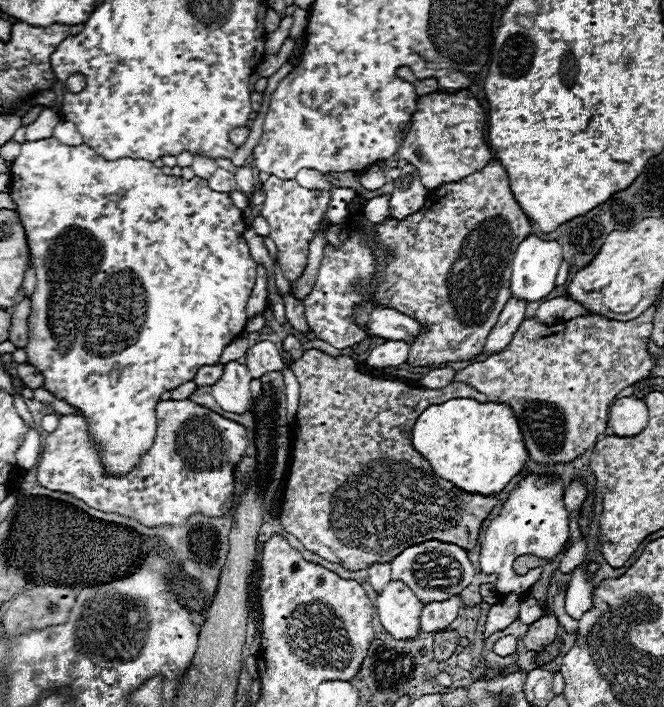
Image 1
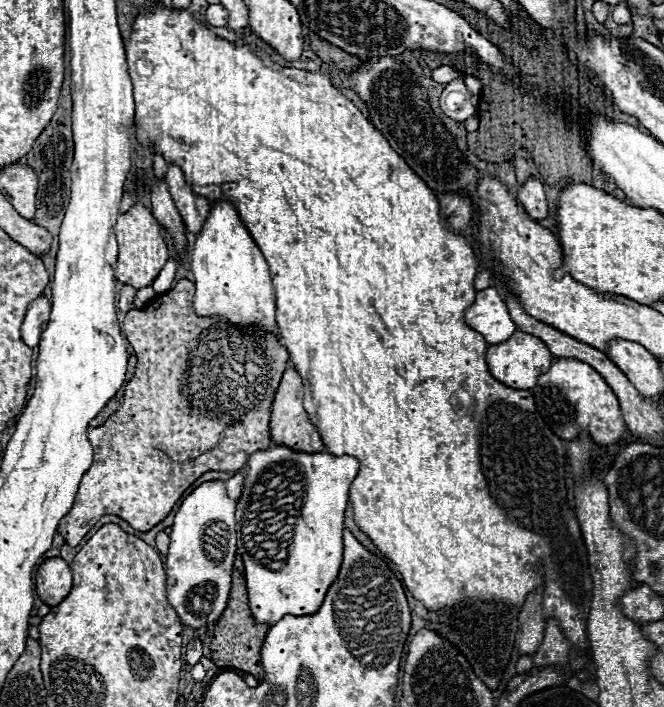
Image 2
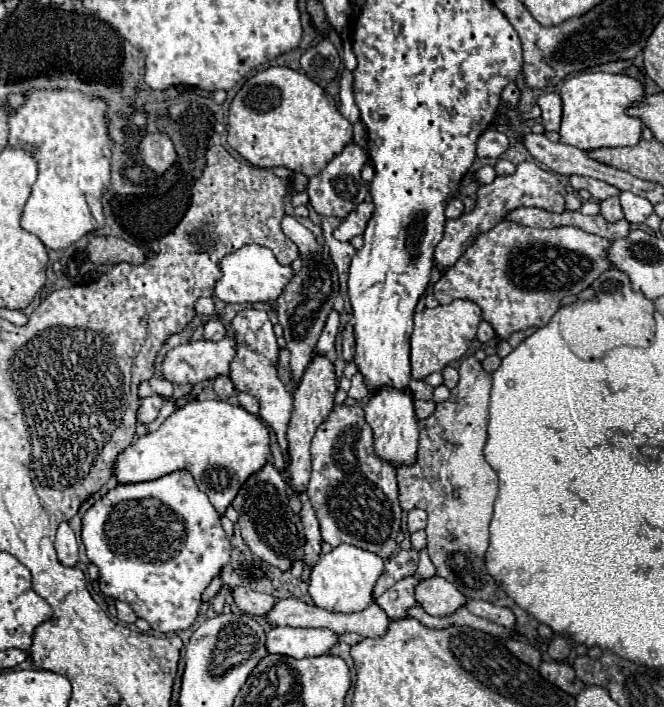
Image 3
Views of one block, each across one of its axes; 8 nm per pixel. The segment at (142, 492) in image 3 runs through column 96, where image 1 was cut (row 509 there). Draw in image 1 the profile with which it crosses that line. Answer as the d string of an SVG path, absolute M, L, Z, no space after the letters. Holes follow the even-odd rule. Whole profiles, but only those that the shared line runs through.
M528 474L516 484L508 500L502 504L500 514L486 528L478 556L480 570L484 574L498 576L494 588L500 600L504 600L506 594L518 594L520 598L528 596L530 588L540 580L542 568L538 566L534 570L528 570L526 574L516 574L512 564L518 556L524 554L532 554L542 560L554 560L568 542L568 516L570 514L564 506L562 480L556 474Z

